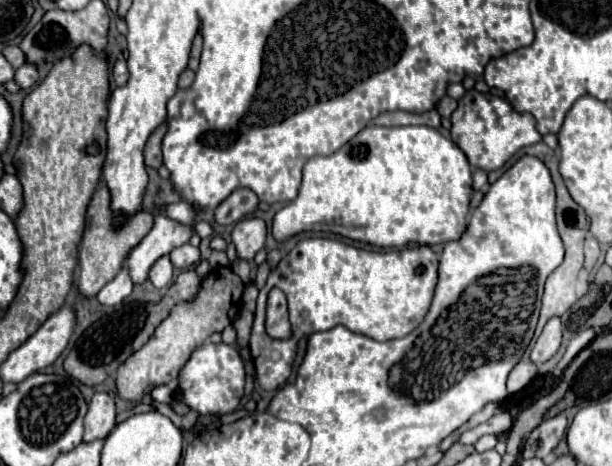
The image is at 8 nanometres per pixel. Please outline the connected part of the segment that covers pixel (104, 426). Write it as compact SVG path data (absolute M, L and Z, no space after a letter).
M94 393L84 419L84 441L106 439L116 425L116 401L108 393Z

